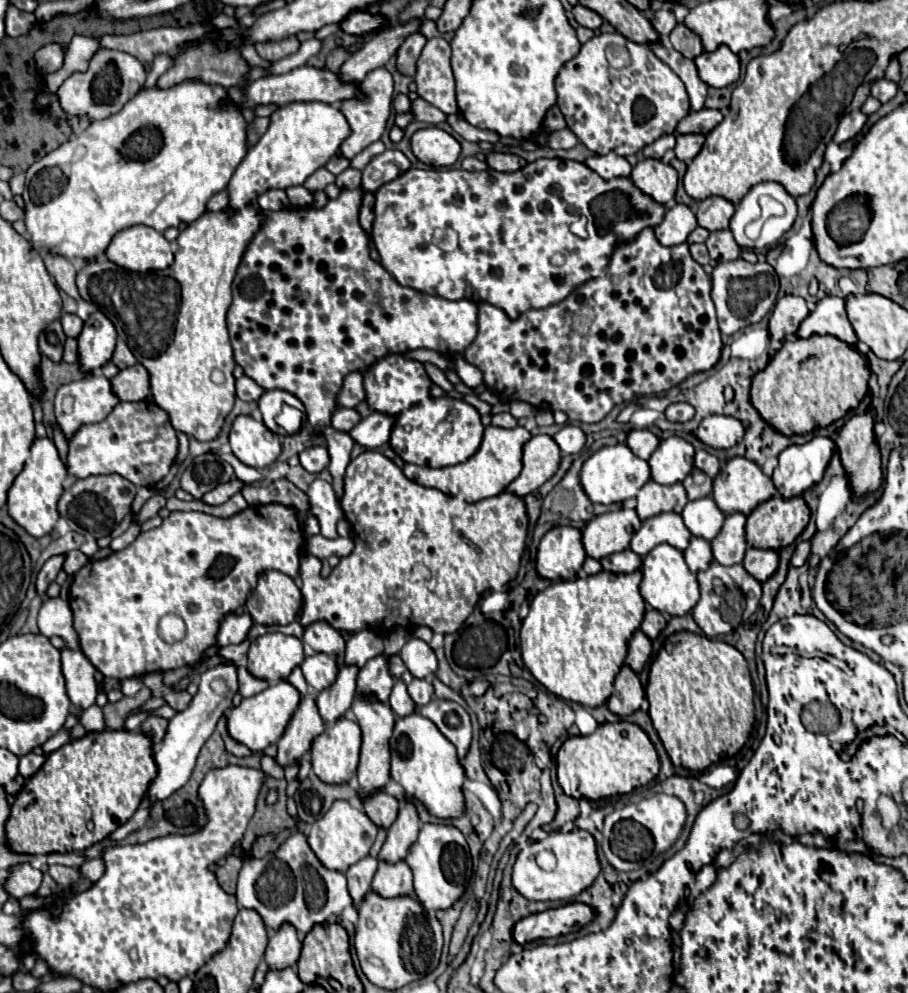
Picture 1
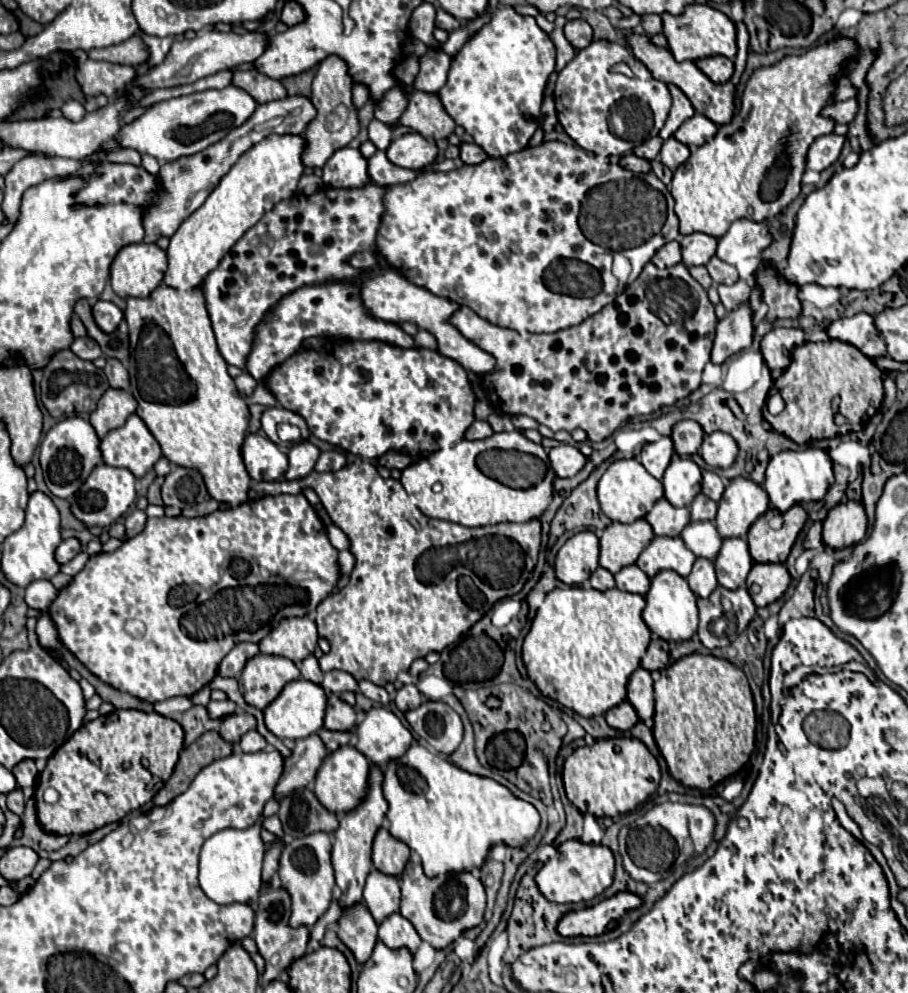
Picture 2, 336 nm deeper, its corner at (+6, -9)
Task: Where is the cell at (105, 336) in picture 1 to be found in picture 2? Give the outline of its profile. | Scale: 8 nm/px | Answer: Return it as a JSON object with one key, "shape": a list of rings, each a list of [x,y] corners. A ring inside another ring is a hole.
{"shape":[[[98,300],[94,306],[92,306],[92,314],[94,314],[94,320],[98,324],[98,328],[106,334],[114,332],[122,320],[122,310],[112,304],[112,302],[102,302]]]}

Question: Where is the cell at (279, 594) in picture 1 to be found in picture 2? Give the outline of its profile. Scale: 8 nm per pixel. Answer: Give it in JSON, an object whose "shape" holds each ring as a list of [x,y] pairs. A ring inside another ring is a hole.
{"shape":[[[292,616],[280,620],[278,626],[274,626],[272,632],[264,640],[260,640],[260,652],[284,656],[298,662],[312,654],[316,644],[318,644],[316,624],[308,616],[302,618]]]}

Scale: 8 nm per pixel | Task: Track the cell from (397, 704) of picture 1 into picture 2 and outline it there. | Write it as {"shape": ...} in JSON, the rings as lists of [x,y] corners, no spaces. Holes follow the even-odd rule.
{"shape":[[[384,706],[368,710],[364,720],[356,726],[356,748],[378,766],[400,758],[412,740],[410,730]]]}

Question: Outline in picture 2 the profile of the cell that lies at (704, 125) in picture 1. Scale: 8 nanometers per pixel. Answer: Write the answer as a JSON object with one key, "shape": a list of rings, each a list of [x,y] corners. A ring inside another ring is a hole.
{"shape":[[[694,114],[690,120],[686,120],[674,134],[676,140],[680,140],[682,144],[690,146],[690,148],[698,148],[702,144],[706,144],[710,138],[714,138],[718,126],[708,120],[702,114]]]}

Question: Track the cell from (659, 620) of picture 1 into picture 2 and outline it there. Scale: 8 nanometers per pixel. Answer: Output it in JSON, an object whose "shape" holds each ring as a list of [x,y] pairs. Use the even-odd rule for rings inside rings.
{"shape":[[[652,636],[650,646],[648,646],[648,650],[646,650],[644,658],[642,658],[642,668],[654,672],[654,670],[660,670],[662,666],[666,666],[668,660],[670,660],[668,650],[670,648],[668,648],[668,642],[666,640],[662,640],[658,636]]]}

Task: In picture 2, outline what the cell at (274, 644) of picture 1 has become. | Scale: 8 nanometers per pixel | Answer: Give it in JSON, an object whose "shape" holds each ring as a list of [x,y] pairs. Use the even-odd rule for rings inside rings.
{"shape":[[[258,654],[246,662],[238,684],[244,700],[264,710],[280,694],[286,682],[298,678],[300,678],[300,670],[292,660],[284,656]]]}

